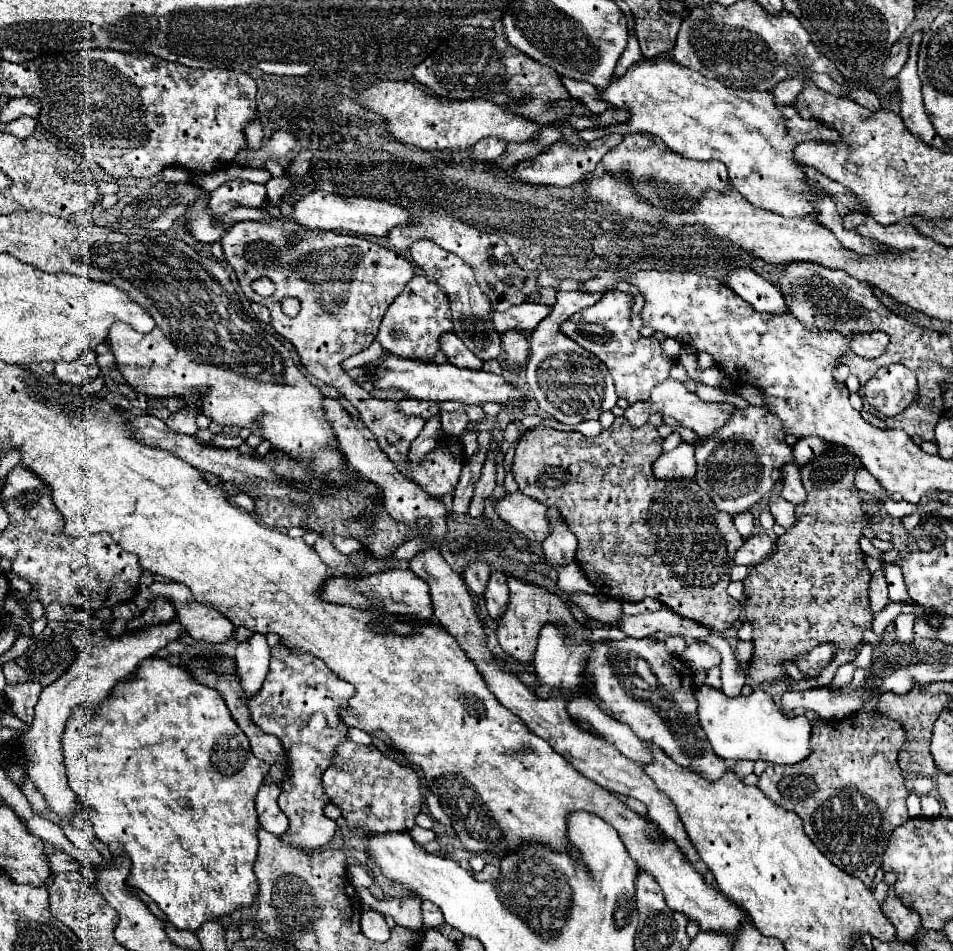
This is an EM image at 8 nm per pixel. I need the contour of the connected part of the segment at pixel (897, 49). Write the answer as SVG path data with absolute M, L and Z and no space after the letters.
M902 38L892 46L890 56L886 58L884 68L882 68L884 78L894 78L902 70L904 62L906 62L906 56L908 56L908 42L910 42L910 38Z

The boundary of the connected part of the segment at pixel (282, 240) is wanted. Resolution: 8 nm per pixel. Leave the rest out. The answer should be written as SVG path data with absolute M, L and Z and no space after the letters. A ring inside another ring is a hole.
M266 218L264 222L236 222L222 236L222 246L224 256L234 268L248 300L264 304L270 310L272 328L292 342L304 368L318 380L334 386L360 412L364 424L376 436L380 448L390 456L394 466L432 496L442 498L444 494L452 492L466 462L460 438L444 436L438 448L428 454L424 462L418 466L408 466L408 448L426 420L404 416L396 410L396 402L375 399L360 384L350 380L344 370L340 370L342 360L372 344L386 308L414 276L412 264L402 254L386 250L384 246L368 242L366 238L336 234L330 230L298 230L298 224L288 224L278 218ZM264 276L276 286L274 294L268 298L258 296L252 290L252 282ZM286 296L294 296L302 302L302 310L294 318L280 310L280 300ZM388 430L400 434L398 444L390 444L386 440Z

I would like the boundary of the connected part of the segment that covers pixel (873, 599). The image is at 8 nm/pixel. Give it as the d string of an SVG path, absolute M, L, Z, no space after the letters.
M884 568L876 570L872 574L872 582L870 582L870 604L872 610L878 612L888 604L888 584L884 578Z

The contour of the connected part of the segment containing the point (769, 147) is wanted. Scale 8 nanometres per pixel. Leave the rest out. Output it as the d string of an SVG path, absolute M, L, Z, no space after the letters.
M642 58L628 66L628 72L622 76L612 76L608 88L602 88L598 96L610 102L612 108L626 108L630 112L630 122L604 129L581 130L578 133L585 142L613 133L650 132L684 158L724 162L732 186L756 208L766 208L784 218L816 212L818 222L830 228L844 248L858 254L884 250L882 244L848 232L842 226L836 204L830 198L820 198L812 192L804 182L802 166L792 158L792 150L798 142L812 138L838 140L838 132L814 118L804 120L792 106L776 104L772 92L732 90L670 58Z

